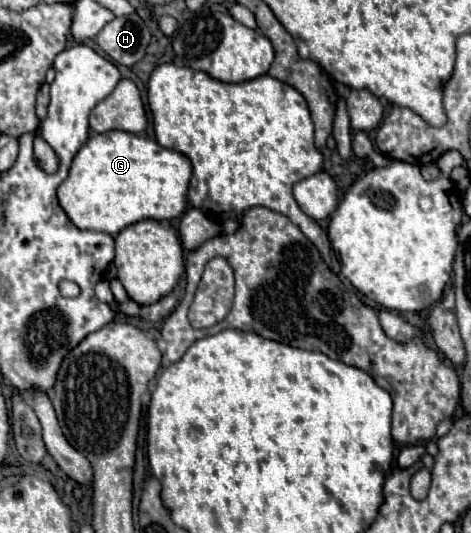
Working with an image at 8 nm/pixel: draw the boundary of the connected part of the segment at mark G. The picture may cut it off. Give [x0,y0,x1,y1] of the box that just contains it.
[58,131,192,237]

